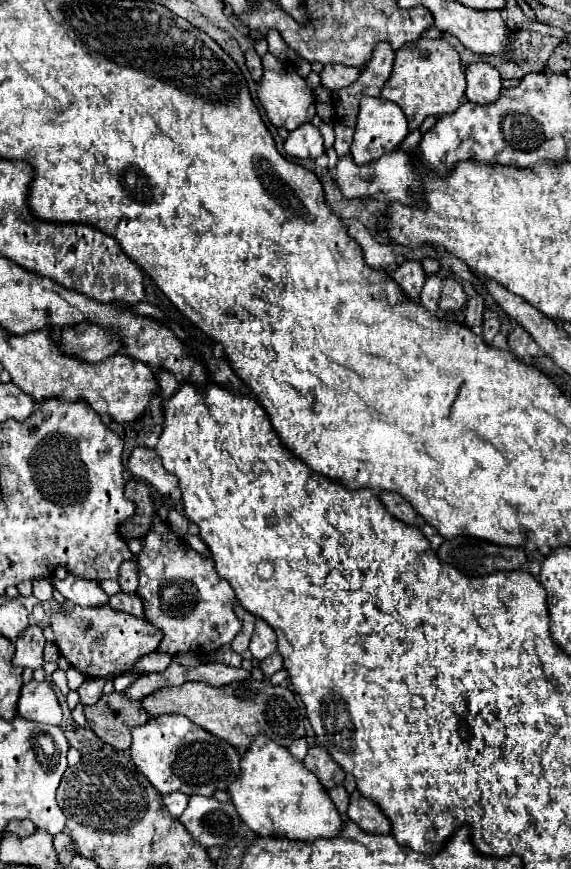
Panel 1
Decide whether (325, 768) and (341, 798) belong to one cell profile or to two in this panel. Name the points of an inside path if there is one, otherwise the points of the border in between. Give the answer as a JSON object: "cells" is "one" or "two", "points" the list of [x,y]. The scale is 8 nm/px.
{"cells":"two","points":[[328,791],[330,791],[333,787],[342,785]]}

